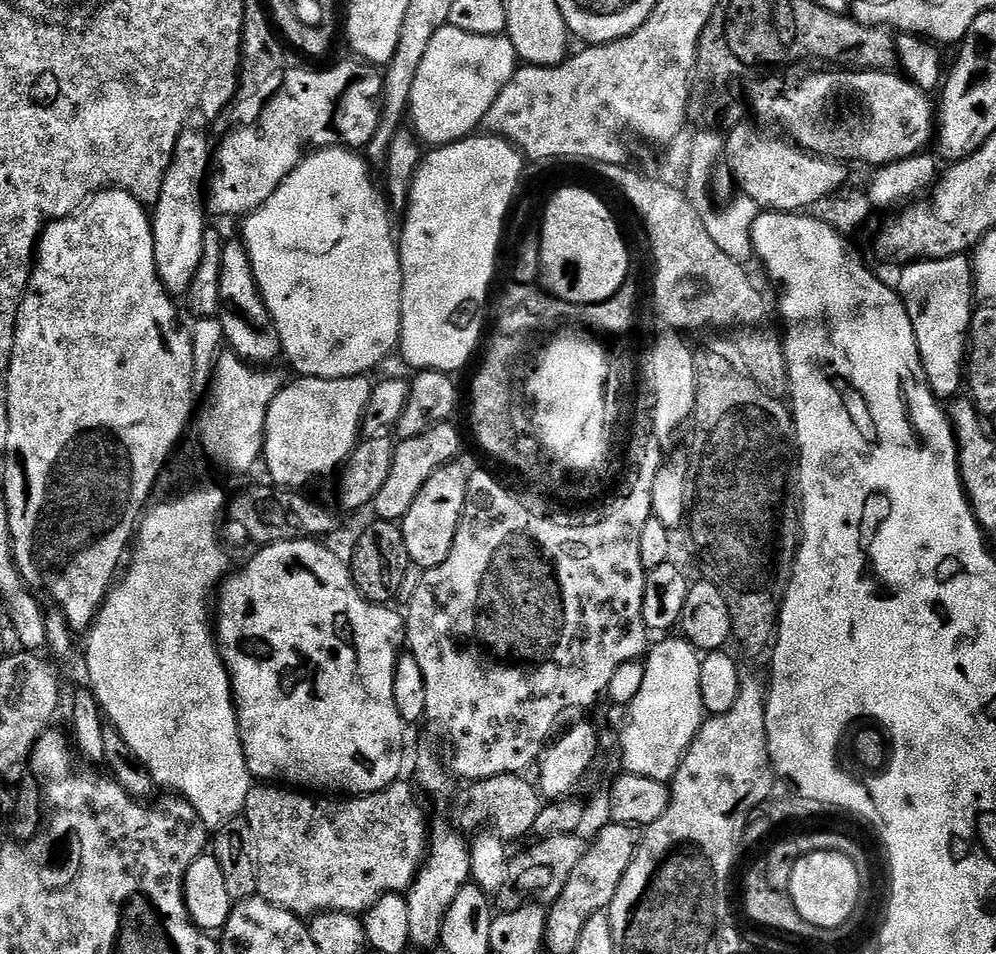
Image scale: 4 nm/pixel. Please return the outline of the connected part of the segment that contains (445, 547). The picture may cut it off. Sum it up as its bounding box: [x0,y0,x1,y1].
[399,462,469,570]

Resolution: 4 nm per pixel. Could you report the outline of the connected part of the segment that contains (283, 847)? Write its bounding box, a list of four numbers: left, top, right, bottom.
[243,782,430,918]

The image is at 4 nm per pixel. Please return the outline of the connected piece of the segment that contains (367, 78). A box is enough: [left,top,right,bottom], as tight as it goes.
[206,60,386,218]

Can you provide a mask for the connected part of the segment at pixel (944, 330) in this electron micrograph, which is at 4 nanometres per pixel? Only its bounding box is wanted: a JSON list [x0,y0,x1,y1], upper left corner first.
[899,255,974,402]

